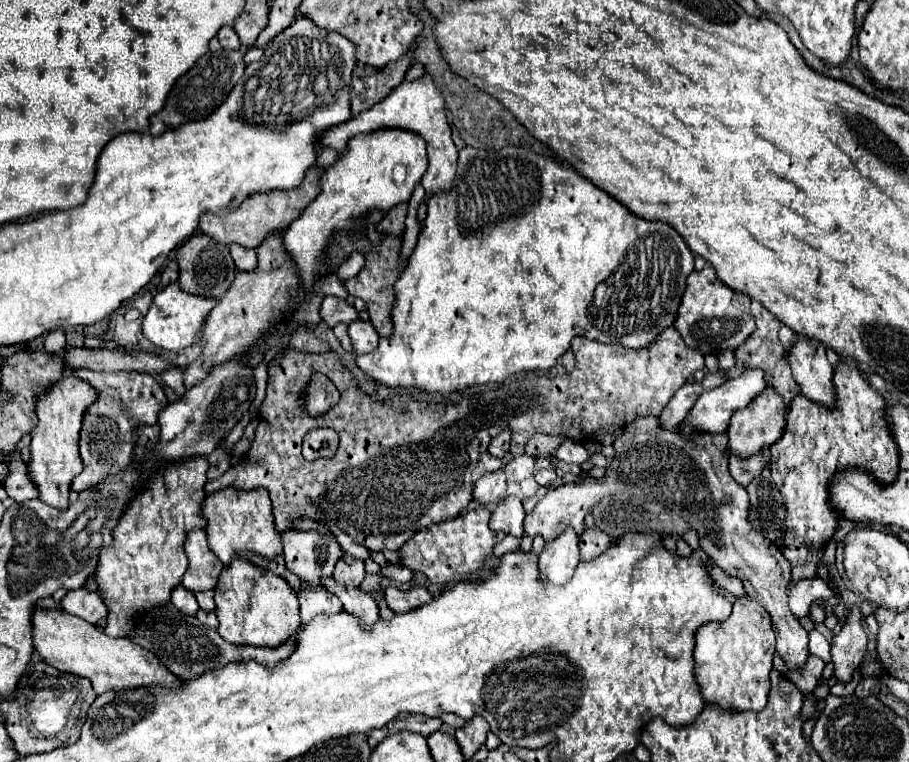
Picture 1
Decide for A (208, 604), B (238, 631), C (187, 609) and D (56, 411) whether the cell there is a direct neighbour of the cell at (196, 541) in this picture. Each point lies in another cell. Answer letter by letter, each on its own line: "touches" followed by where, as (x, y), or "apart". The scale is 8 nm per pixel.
A: touches (203, 591)
B: touches (218, 579)
C: touches (188, 589)
D: apart

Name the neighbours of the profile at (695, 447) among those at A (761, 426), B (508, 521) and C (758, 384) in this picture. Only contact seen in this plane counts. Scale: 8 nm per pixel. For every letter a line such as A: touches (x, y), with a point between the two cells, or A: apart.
A: touches (726, 445)
B: touches (523, 524)
C: touches (709, 431)

